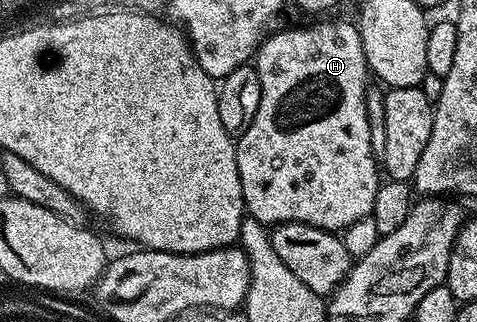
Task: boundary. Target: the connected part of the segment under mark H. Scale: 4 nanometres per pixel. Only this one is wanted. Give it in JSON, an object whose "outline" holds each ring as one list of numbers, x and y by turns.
{"outline":[[332,19,313,27,292,27,277,35,269,34,254,56,254,66,262,85,258,113,254,113,252,124,235,140,245,212,265,225,305,223,337,233,371,215,382,171,370,145,366,113,370,72,359,26]]}

